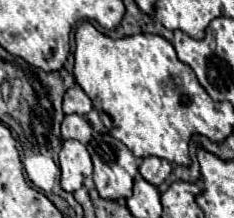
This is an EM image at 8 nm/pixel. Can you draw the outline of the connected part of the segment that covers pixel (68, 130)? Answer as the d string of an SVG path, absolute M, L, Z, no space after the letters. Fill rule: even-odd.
M66 115L62 121L62 139L76 139L80 143L88 143L92 137L92 127L82 115Z

